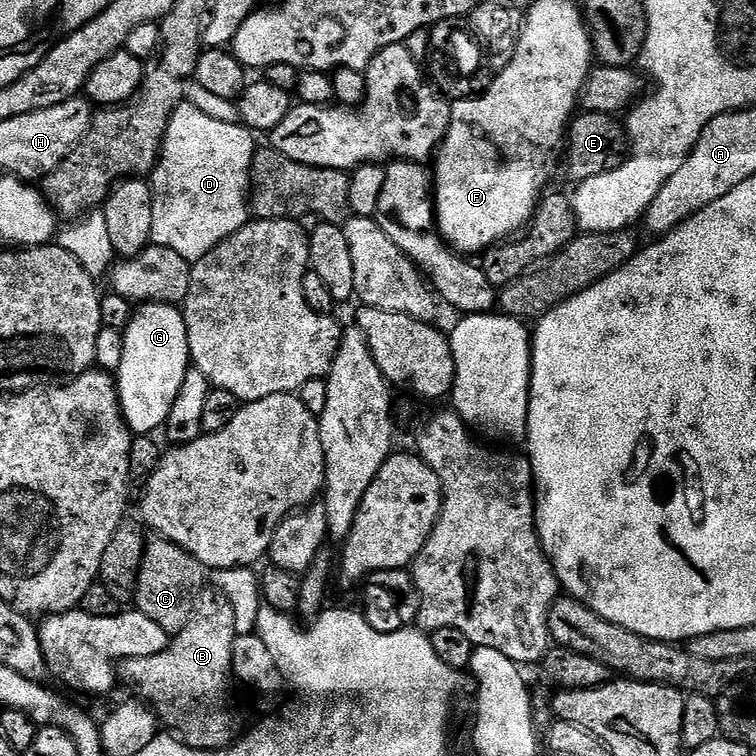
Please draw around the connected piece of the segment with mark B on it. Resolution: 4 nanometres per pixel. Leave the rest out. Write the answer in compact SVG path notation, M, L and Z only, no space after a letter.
M205 587L196 598L190 622L171 637L166 650L153 656L119 661L119 683L133 688L137 692L133 693L161 721L167 724L168 720L173 728L169 729L191 748L201 748L210 754L231 748L246 728L232 693L232 655L236 637L234 609L226 595L216 587Z

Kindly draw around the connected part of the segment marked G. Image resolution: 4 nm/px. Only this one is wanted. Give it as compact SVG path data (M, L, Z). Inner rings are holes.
M141 303L133 311L123 334L122 366L119 372L115 373L114 379L116 388L120 391L120 409L124 415L124 421L128 423L128 429L133 434L159 433L174 406L174 398L178 398L178 390L182 390L182 382L190 367L184 313L175 304Z

